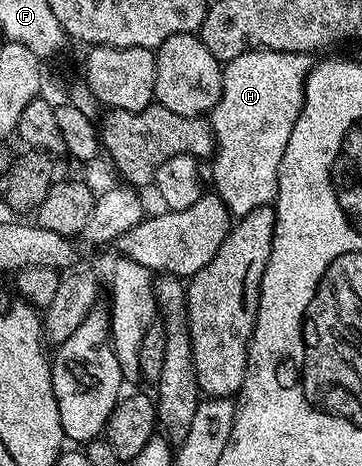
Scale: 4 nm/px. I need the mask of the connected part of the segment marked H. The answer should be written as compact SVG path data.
M254 49L223 65L221 99L209 114L215 134L209 181L215 184L213 192L225 203L232 218L244 217L249 211L274 202L281 155L289 147L293 123L299 118L303 88L312 64L312 58L305 53Z

